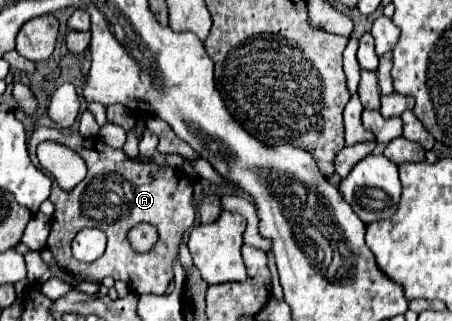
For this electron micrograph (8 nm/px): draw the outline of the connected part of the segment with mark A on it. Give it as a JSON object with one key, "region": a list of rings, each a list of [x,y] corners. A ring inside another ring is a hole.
{"region":[[[53,127],[35,129],[27,143],[31,161],[37,167],[40,165],[35,151],[41,141],[57,141],[73,147],[83,157],[89,169],[87,177],[71,191],[65,191],[57,183],[53,183],[49,199],[55,205],[55,213],[47,247],[53,253],[57,265],[63,271],[77,275],[89,283],[101,283],[103,277],[111,275],[113,279],[127,283],[129,289],[137,295],[165,293],[169,281],[173,279],[173,263],[179,259],[181,237],[195,221],[195,207],[191,205],[193,181],[175,167],[155,165],[145,159],[131,159],[123,151],[105,145],[99,137],[85,139],[79,133],[59,131]],[[151,175],[155,175],[155,179]],[[141,221],[155,225],[159,231],[159,243],[155,245],[153,253],[135,253],[127,243],[129,227]],[[83,227],[97,227],[107,235],[107,249],[95,263],[81,263],[71,255],[71,239]]]}

